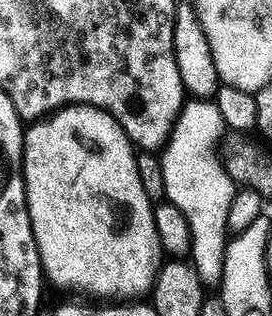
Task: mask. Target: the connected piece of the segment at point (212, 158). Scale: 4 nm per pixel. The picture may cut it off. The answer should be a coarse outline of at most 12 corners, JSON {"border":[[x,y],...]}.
{"border":[[214,101],[184,102],[161,151],[166,202],[189,221],[194,269],[222,274],[237,194]]}

